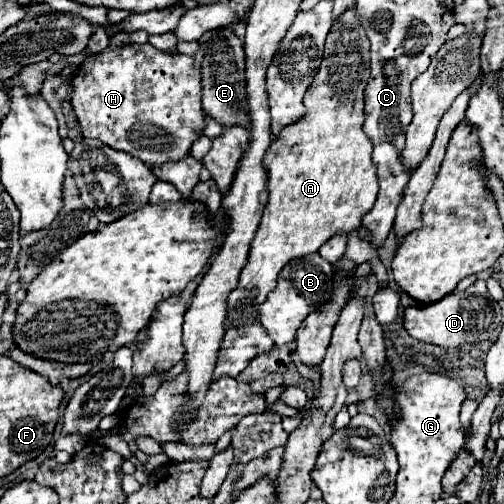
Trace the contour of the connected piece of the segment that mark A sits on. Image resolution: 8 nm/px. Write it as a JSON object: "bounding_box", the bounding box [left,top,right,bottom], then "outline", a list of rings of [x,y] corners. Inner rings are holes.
{"bounding_box":[228,7,378,327],"outline":[[[354,7],[344,11],[326,37],[324,57],[314,77],[312,85],[304,95],[304,105],[308,109],[306,117],[298,123],[286,127],[278,139],[272,141],[270,151],[266,151],[264,167],[268,173],[268,203],[264,207],[262,223],[250,247],[250,259],[240,273],[238,287],[228,299],[228,321],[236,327],[258,321],[258,307],[264,303],[266,295],[276,287],[278,273],[282,267],[294,259],[318,251],[334,233],[352,231],[360,227],[360,219],[372,209],[378,195],[376,167],[372,163],[372,141],[364,133],[364,87],[370,77],[370,41],[362,31],[360,15]]]}

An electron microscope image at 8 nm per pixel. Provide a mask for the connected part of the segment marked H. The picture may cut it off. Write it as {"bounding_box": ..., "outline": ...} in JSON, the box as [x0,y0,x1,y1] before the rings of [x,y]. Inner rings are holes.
{"bounding_box":[72,43,206,165],"outline":[[[150,43],[144,45],[122,45],[122,47],[108,47],[102,53],[86,59],[78,67],[72,87],[72,107],[78,117],[78,125],[84,137],[100,139],[104,145],[112,149],[126,151],[142,159],[146,165],[162,165],[170,161],[182,159],[182,155],[190,155],[192,143],[202,135],[206,113],[202,111],[202,55],[206,53],[206,43],[190,55],[170,55],[152,47]]]}

